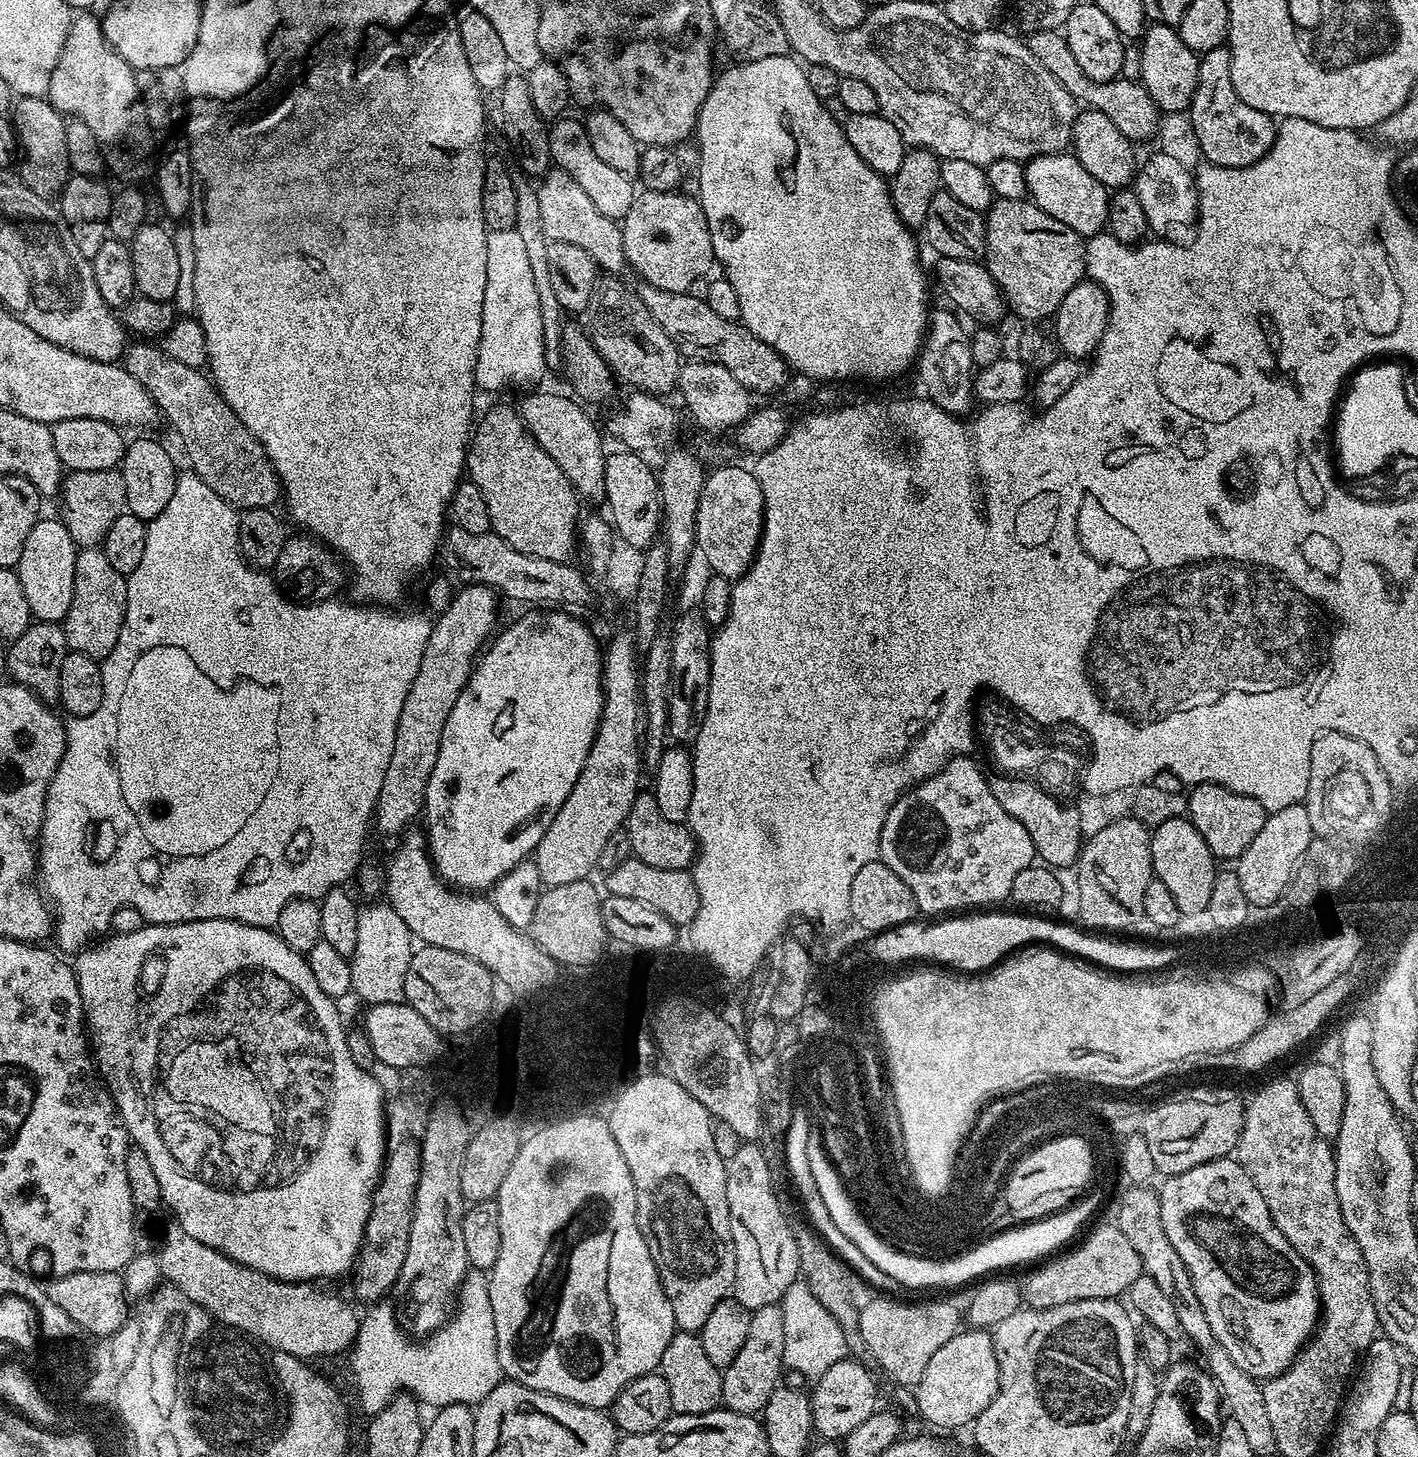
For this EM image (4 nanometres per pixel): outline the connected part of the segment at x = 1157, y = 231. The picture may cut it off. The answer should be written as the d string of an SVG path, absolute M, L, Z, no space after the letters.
M1154 152L1145 163L1137 169L1134 187L1138 200L1145 211L1149 231L1159 237L1178 234L1186 228L1191 229L1199 219L1199 200L1195 175L1180 162L1165 152Z

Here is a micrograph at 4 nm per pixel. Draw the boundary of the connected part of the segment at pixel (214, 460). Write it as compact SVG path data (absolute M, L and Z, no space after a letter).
M136 342L140 344L132 343L125 349L125 354L122 358L122 363L124 368L128 373L134 374L136 378L138 378L138 382L141 382L142 386L147 388L147 392L154 398L156 404L160 408L161 413L165 416L165 419L169 420L172 424L173 428L176 430L185 450L186 456L190 462L189 467L191 471L196 472L200 478L202 478L203 482L205 482L206 486L210 488L210 490L214 490L216 494L228 504L231 504L232 507L243 510L246 508L267 508L271 507L274 504L274 500L278 500L280 496L280 483L276 476L276 471L274 471L272 464L269 462L269 458L264 452L264 446L260 440L254 438L254 436L250 433L250 430L246 429L246 426L243 426L241 419L238 418L236 414L233 412L233 408L221 397L221 394L215 388L213 381L201 370L198 368L187 366L184 362L179 362L176 358L171 358L170 355L166 354L163 350L163 347L159 345L152 345L155 343L152 342Z

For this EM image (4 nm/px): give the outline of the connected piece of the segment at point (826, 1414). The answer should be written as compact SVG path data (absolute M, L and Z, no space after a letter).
M845 1358L834 1362L826 1374L815 1381L816 1389L811 1389L812 1426L817 1437L825 1441L843 1441L856 1429L861 1422L866 1422L870 1414L878 1411L876 1404L876 1380L871 1376L869 1365L861 1364L859 1360Z

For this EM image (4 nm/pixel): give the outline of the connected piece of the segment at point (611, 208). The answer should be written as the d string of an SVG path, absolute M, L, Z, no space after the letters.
M568 119L557 120L548 129L553 165L570 174L570 178L574 178L574 182L578 182L578 186L582 186L582 190L590 197L590 202L594 202L594 207L600 213L606 214L606 218L617 222L623 221L624 215L632 205L633 181L618 174L618 170L613 170L611 166L606 166L606 162L602 162L602 158L598 158L594 154L594 149L590 147L590 138L586 138L583 123L579 119Z

